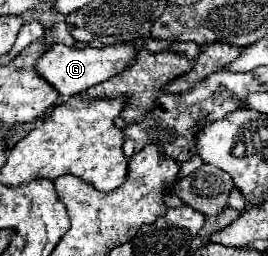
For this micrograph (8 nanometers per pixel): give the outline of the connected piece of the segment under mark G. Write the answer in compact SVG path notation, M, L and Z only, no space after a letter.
M144 37L132 43L120 43L120 45L112 45L112 47L102 47L102 49L94 49L94 47L82 47L82 49L70 49L66 45L52 45L48 53L44 53L40 57L40 61L36 63L36 69L40 71L40 75L44 79L48 79L48 83L52 83L62 99L68 99L72 95L78 95L80 91L88 91L88 87L108 81L114 75L118 75L120 71L124 71L124 67L128 67L128 63L132 63L132 59L140 53L140 51L148 51L148 53L160 53L160 51L168 51L170 45L174 41L158 41L152 37Z

